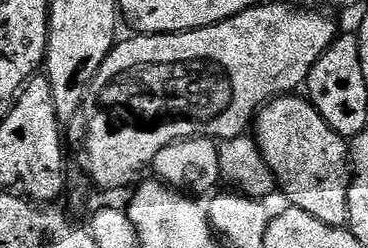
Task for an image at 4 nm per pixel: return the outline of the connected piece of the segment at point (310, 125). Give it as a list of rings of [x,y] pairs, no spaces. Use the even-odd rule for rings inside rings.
[[[301,94],[275,96],[255,117],[255,139],[267,166],[275,174],[280,191],[290,205],[307,210],[327,226],[344,228],[349,223],[347,198],[351,165],[346,137],[335,134]],[[257,128],[257,132],[256,132]]]

